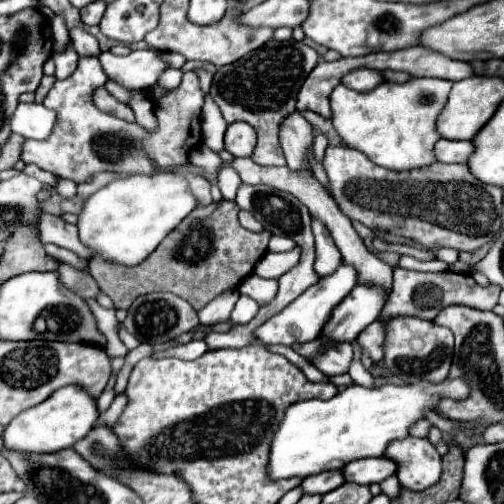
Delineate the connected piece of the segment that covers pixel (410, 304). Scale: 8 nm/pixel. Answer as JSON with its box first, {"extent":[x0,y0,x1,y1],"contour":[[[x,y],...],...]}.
{"extent":[381,268,501,320],"contour":[[[395,268],[393,270],[393,290],[389,296],[389,302],[381,314],[381,320],[393,318],[393,314],[405,314],[405,316],[417,316],[425,320],[433,320],[443,306],[451,304],[465,304],[469,308],[477,310],[493,310],[497,304],[501,288],[495,284],[489,286],[479,286],[469,274],[459,274],[459,272],[413,272],[405,268]]]}

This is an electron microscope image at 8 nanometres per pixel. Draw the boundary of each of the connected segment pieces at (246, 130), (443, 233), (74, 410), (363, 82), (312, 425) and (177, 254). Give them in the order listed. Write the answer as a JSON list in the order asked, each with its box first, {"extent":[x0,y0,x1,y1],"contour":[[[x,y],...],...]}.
[{"extent":[225,122,257,158],"contour":[[[247,122],[229,124],[225,132],[225,150],[237,158],[247,158],[253,154],[257,144],[257,134]]]},{"extent":[323,146,501,250],"contour":[[[329,146],[325,152],[323,168],[331,180],[333,198],[339,204],[341,212],[353,220],[363,222],[369,228],[379,228],[393,232],[397,236],[407,236],[417,240],[427,248],[455,248],[455,250],[477,250],[487,242],[493,242],[501,230],[501,188],[479,182],[467,168],[467,164],[443,164],[435,162],[433,166],[409,170],[409,172],[393,172],[373,164],[365,154],[347,146]]]},{"extent":[3,384,99,452],"contour":[[[69,384],[51,394],[45,402],[21,412],[3,432],[5,450],[29,450],[29,452],[53,452],[71,448],[75,442],[87,436],[87,432],[95,426],[99,418],[99,410],[95,398],[89,396],[81,386]]]},{"extent":[341,68,383,92],"contour":[[[367,68],[349,72],[349,74],[345,74],[345,78],[341,78],[343,86],[349,86],[351,90],[357,90],[357,92],[369,92],[369,90],[373,90],[381,82],[383,82],[381,72],[367,70]]]},{"extent":[269,378,471,478],"contour":[[[445,378],[437,384],[427,380],[395,386],[383,384],[379,388],[347,386],[331,400],[305,400],[287,408],[269,458],[269,476],[279,478],[307,478],[325,470],[343,468],[345,464],[367,458],[383,456],[387,446],[395,440],[409,436],[409,428],[425,418],[427,412],[439,412],[439,402],[449,398],[455,402],[467,400],[471,386],[465,378]]]},{"extent":[89,200,271,310],"contour":[[[229,200],[197,206],[139,266],[121,266],[107,262],[101,256],[93,256],[89,260],[89,274],[99,284],[101,292],[113,300],[115,308],[127,310],[137,296],[147,292],[173,292],[185,298],[195,310],[201,310],[225,290],[235,290],[249,274],[253,274],[255,264],[267,252],[271,234],[265,230],[245,230],[237,220],[237,212],[237,204]]]}]

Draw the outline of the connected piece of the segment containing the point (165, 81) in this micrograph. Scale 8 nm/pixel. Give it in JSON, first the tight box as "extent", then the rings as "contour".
{"extent":[157,68,183,88],"contour":[[[167,68],[167,70],[165,70],[165,74],[161,74],[161,76],[159,76],[157,84],[159,84],[159,86],[165,86],[165,88],[177,88],[177,86],[181,84],[181,76],[183,76],[183,72],[181,72],[181,70]]]}

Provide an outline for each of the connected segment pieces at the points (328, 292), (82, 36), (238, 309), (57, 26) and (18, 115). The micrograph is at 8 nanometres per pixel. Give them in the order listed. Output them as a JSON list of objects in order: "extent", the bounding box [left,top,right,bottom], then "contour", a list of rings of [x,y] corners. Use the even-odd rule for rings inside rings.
[{"extent":[255,264,357,346],"contour":[[[341,264],[331,276],[321,278],[321,282],[317,282],[317,286],[311,286],[309,290],[305,290],[283,312],[269,318],[263,326],[259,326],[255,330],[255,336],[259,340],[263,340],[265,344],[285,344],[285,346],[291,346],[293,342],[309,342],[309,340],[317,338],[321,334],[323,326],[327,324],[327,320],[331,318],[333,308],[337,304],[341,304],[341,300],[355,288],[355,284],[357,284],[357,270],[351,264]]]},{"extent":[69,28,101,56],"contour":[[[71,28],[69,36],[71,36],[71,42],[73,42],[73,48],[81,56],[99,56],[101,54],[97,38],[91,36],[87,30],[83,30],[83,28]]]},{"extent":[231,296,259,324],"contour":[[[239,296],[237,304],[235,304],[233,312],[231,312],[231,320],[237,322],[237,324],[247,324],[247,322],[257,314],[257,310],[259,310],[259,304],[257,304],[253,298],[249,298],[249,296]]]},{"extent":[51,14,67,50],"contour":[[[53,14],[51,30],[53,30],[53,38],[55,38],[55,50],[59,50],[61,46],[65,46],[65,40],[67,40],[67,26],[65,26],[65,18],[61,14]]]},{"extent":[11,102,57,140],"contour":[[[35,102],[19,104],[11,118],[11,130],[23,138],[33,138],[33,140],[49,138],[55,124],[57,124],[55,110],[49,110],[43,104]]]}]

